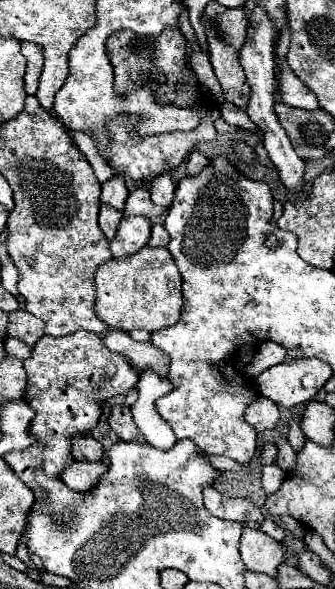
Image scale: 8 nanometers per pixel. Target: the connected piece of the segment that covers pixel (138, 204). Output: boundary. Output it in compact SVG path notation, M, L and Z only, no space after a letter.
M137 188L135 192L129 194L123 214L125 216L139 216L141 214L141 216L147 216L149 220L159 220L161 216L165 216L165 210L161 210L153 204L147 188Z

